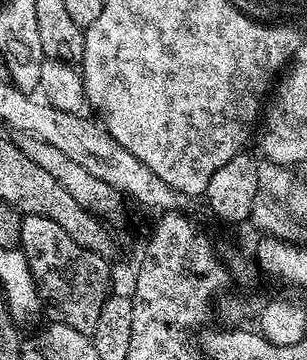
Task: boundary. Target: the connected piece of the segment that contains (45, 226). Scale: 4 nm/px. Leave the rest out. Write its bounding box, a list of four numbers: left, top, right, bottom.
[18,215,112,335]

